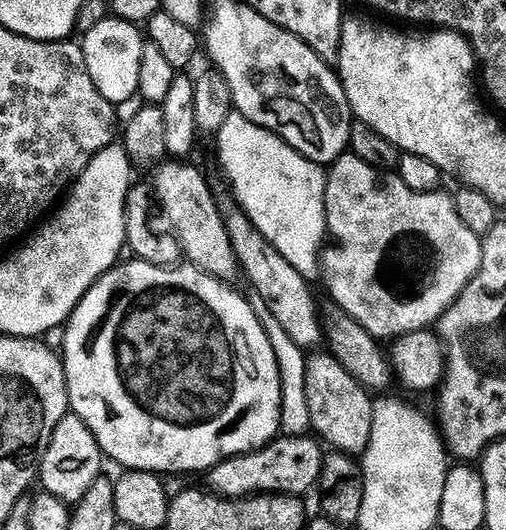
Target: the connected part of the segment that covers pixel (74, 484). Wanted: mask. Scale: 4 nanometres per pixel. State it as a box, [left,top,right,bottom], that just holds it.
[38,412,105,504]

